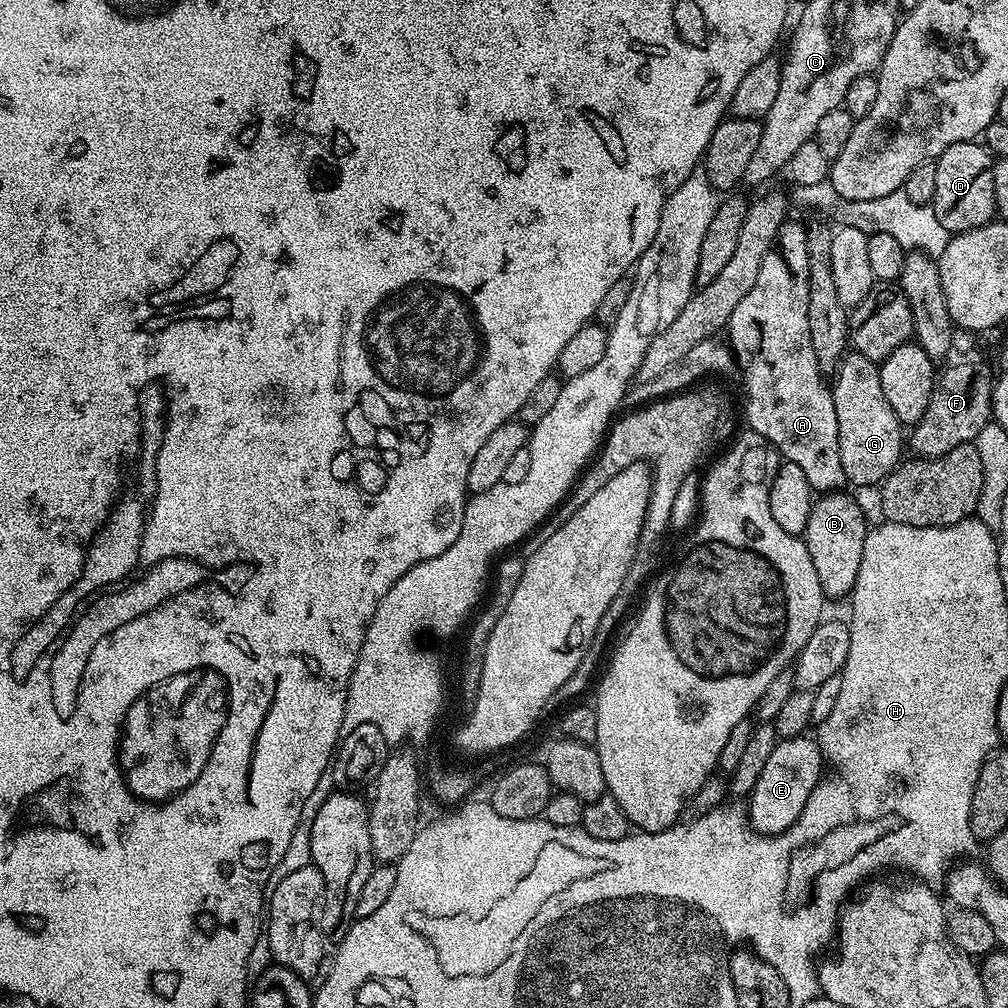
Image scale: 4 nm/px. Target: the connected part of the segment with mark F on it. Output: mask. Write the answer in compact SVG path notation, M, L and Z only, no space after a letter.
M957 361L958 364L937 377L926 412L911 429L910 446L917 457L932 459L959 445L973 443L981 430L990 423L994 374L988 367L972 361Z

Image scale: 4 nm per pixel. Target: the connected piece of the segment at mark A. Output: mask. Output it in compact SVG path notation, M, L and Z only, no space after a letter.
M789 218L780 227L780 232L777 234L775 242L772 243L772 248L766 254L766 258L762 258L762 266L758 269L758 278L754 282L754 287L750 290L750 294L746 294L746 298L742 298L742 302L738 302L738 307L734 309L734 314L730 314L726 336L732 345L733 351L736 353L737 362L742 369L742 377L744 376L744 396L748 399L744 404L744 416L748 419L747 427L751 431L762 434L762 438L766 438L766 442L771 444L784 460L794 462L794 466L800 467L806 474L806 482L810 482L810 486L817 493L823 494L843 489L846 481L844 479L844 471L842 470L842 454L838 454L838 414L834 410L832 389L828 382L824 382L826 378L820 371L818 358L814 358L814 342L810 342L810 318L808 317L809 294L808 233L803 223L800 225L795 218Z

